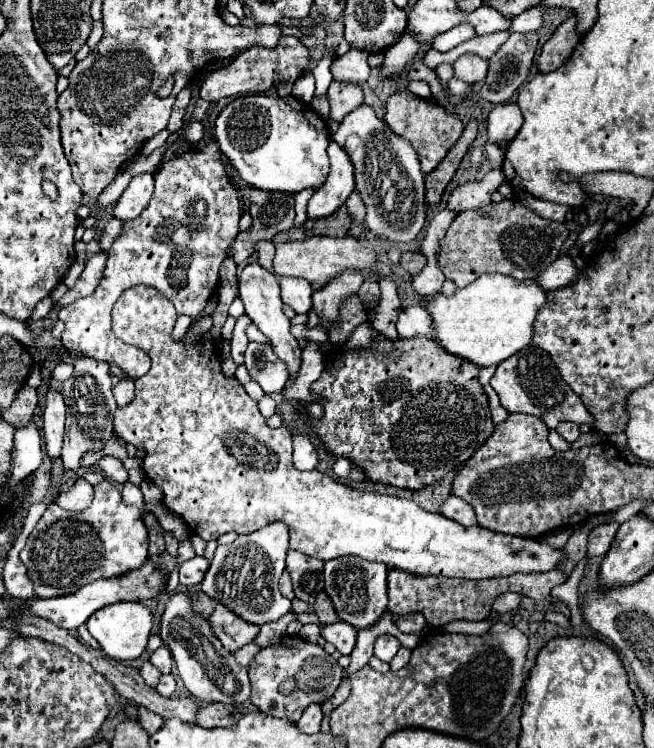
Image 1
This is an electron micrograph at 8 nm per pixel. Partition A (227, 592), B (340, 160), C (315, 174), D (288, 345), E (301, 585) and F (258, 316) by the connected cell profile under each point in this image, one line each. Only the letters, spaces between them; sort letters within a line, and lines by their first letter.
A
B
C
D F
E

